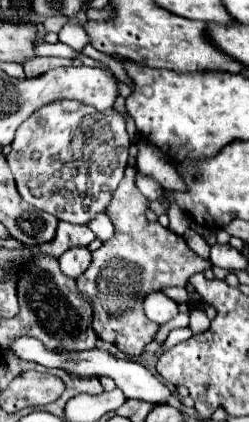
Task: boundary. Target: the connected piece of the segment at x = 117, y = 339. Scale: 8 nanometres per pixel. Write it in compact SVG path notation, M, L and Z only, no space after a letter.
M127 166L123 180L105 210L115 226L115 236L93 252L91 266L77 278L79 292L87 296L95 308L95 334L129 356L141 356L159 330L159 326L143 314L143 298L151 292L163 290L165 286L185 288L193 274L211 268L211 262L199 258L181 236L147 220L145 212L149 208L149 200L135 186L135 174L137 170Z

